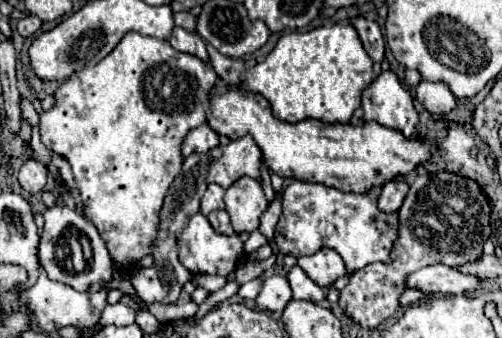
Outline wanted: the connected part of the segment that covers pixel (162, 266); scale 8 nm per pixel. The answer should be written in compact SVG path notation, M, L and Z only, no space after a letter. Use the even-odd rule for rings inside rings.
M251 136L233 140L227 146L217 146L205 154L191 154L185 158L183 170L175 178L173 188L169 190L163 210L161 210L161 224L159 224L159 234L157 234L155 252L153 252L155 264L151 268L139 268L131 274L131 284L135 286L135 290L143 302L177 304L183 284L187 280L191 280L191 272L179 264L177 240L179 240L183 226L189 222L189 218L199 212L199 200L201 200L203 192L207 190L207 186L211 182L215 182L223 188L229 188L241 176L251 176L251 178L259 180L259 166L261 166L261 150L257 148L257 144L253 142Z

